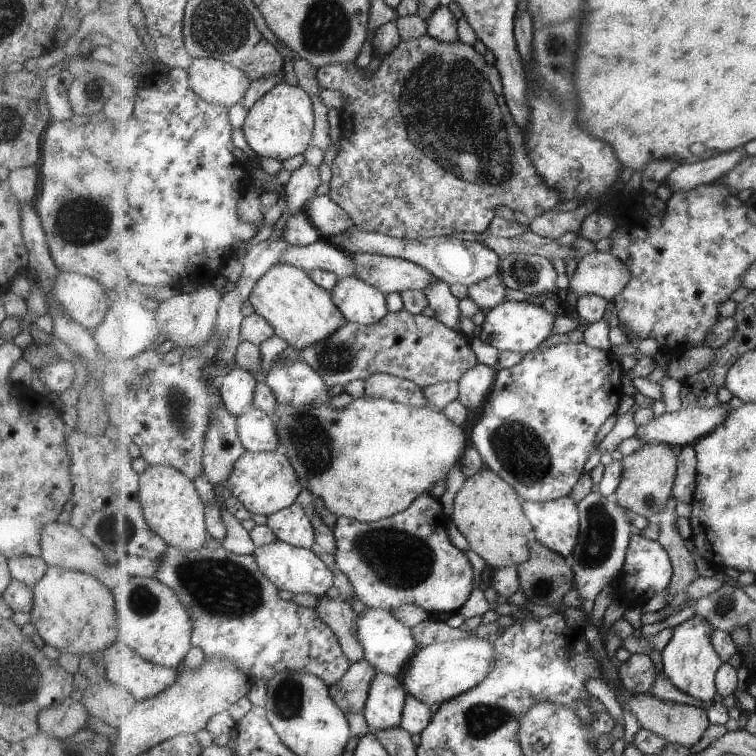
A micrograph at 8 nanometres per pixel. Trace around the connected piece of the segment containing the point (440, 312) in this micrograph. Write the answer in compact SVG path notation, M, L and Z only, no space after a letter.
M435 279L427 285L427 288L424 288L423 292L428 300L428 306L436 312L435 318L461 333L459 330L459 318L461 318L459 299L452 293L452 285Z

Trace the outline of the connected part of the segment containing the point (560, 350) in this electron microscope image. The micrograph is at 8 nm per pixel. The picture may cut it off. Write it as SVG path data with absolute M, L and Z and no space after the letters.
M583 341L582 343L559 343L558 345L551 345L550 347L544 348L537 347L535 351L531 351L524 355L516 365L499 369L488 399L485 401L482 416L480 416L480 419L473 425L471 433L472 444L481 453L481 456L483 456L486 462L486 468L498 472L503 480L512 484L513 488L516 488L521 496L524 496L526 502L554 501L570 495L584 475L583 468L585 468L585 462L589 460L589 456L591 456L591 452L593 452L593 448L595 448L597 434L599 434L601 426L605 424L607 418L611 418L611 416L613 416L613 414L615 415L615 412L619 410L621 397L624 395L624 370L621 367L619 359L620 358L617 358L612 351L596 349Z

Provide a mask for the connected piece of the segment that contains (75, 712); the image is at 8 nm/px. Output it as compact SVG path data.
M66 697L55 707L42 708L36 716L36 723L39 732L58 739L67 739L86 727L88 716L80 702Z

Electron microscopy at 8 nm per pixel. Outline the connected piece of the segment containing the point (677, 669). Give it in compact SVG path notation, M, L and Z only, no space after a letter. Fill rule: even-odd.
M696 613L694 617L674 628L673 636L662 650L664 673L670 681L687 694L713 702L717 696L716 674L724 660L712 643L715 628L704 616Z

